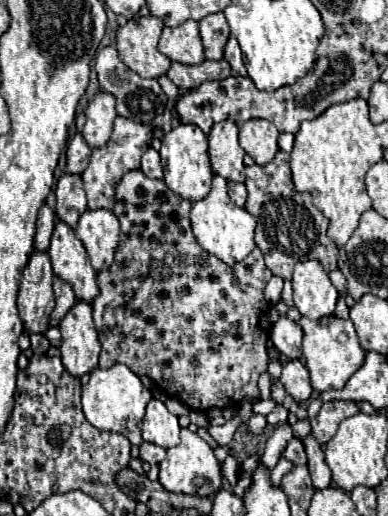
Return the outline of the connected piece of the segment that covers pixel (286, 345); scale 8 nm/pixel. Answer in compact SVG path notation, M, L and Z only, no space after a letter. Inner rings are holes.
M280 317L270 331L270 337L274 341L274 347L290 357L290 359L300 359L302 357L302 329L298 323L290 321L288 317Z

